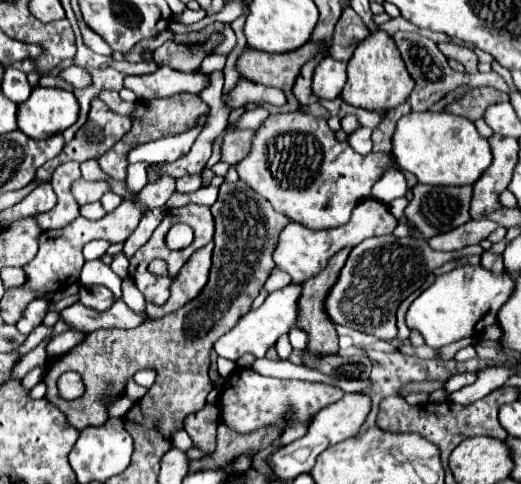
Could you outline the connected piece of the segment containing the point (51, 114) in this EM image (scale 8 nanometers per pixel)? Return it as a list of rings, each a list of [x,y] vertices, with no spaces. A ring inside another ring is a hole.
[[[35,87],[33,93],[29,95],[29,99],[25,103],[19,105],[17,111],[17,123],[19,129],[31,137],[31,139],[47,139],[51,135],[59,135],[65,129],[69,129],[75,121],[79,119],[79,101],[71,91],[63,91],[63,89],[45,89],[45,87]]]

